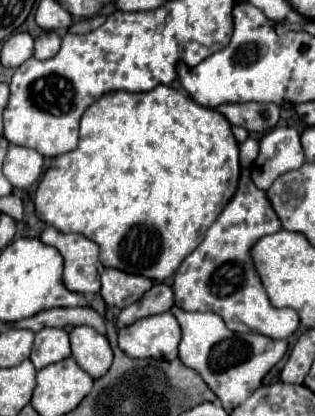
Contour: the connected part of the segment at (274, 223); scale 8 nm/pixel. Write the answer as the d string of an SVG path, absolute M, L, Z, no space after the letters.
M243 170L235 196L209 226L205 240L179 266L173 278L175 304L187 312L215 312L233 332L258 332L269 338L289 338L299 326L299 316L293 308L271 306L251 258L253 244L279 230L281 220L267 194L253 184L249 170Z

